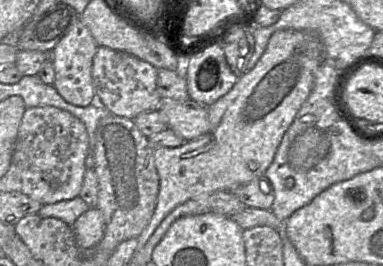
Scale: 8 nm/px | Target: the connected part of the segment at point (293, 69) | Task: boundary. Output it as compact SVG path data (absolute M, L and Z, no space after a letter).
M278 30L255 67L238 78L231 90L207 107L210 131L179 147L154 149L154 163L159 177L159 193L153 215L137 237L137 249L142 249L163 219L180 204L204 194L228 191L264 176L271 165L282 138L298 110L308 98L315 80L315 70L324 60L324 47L309 31Z

